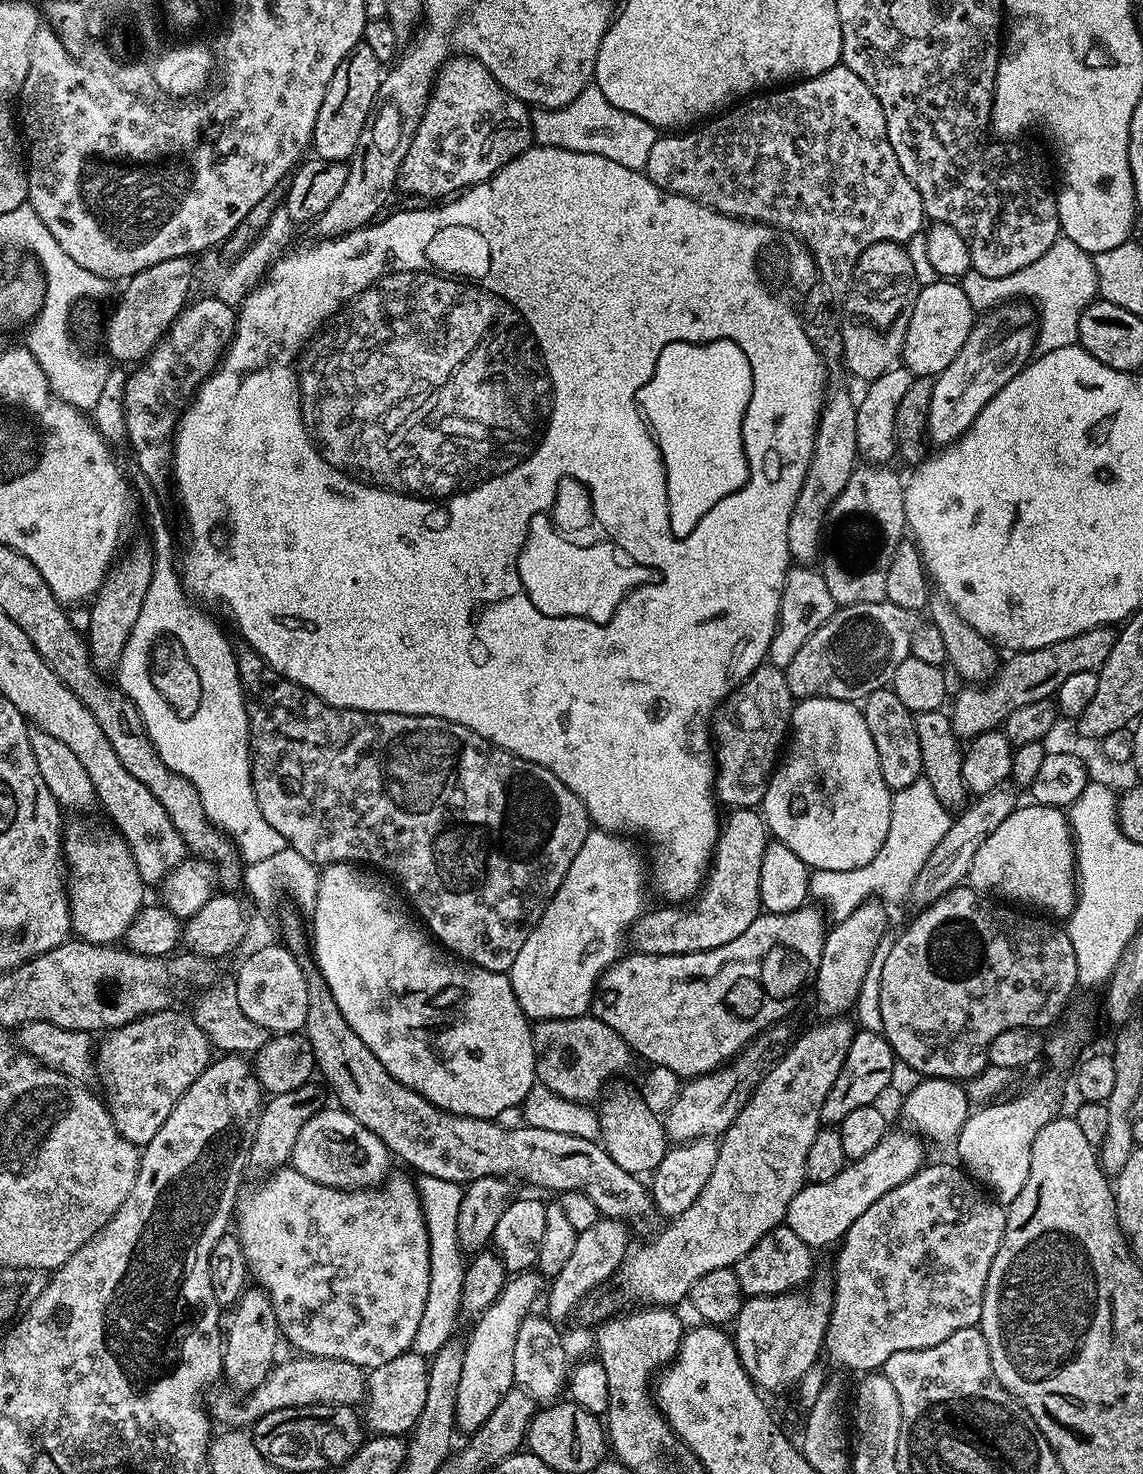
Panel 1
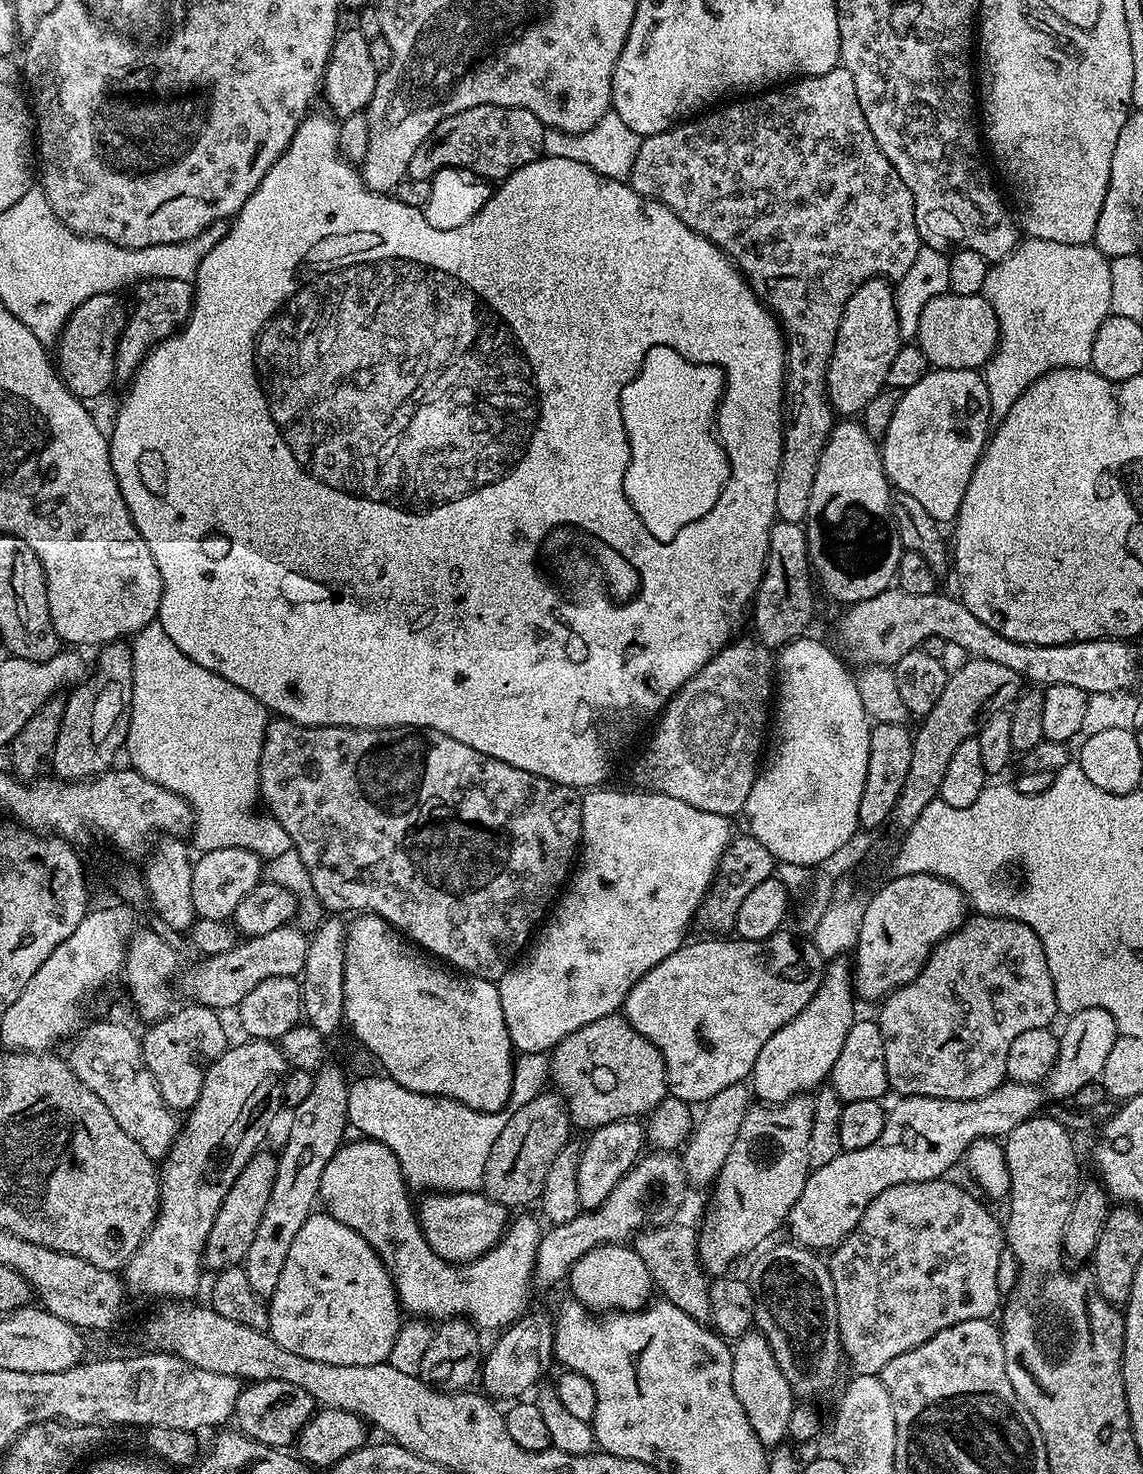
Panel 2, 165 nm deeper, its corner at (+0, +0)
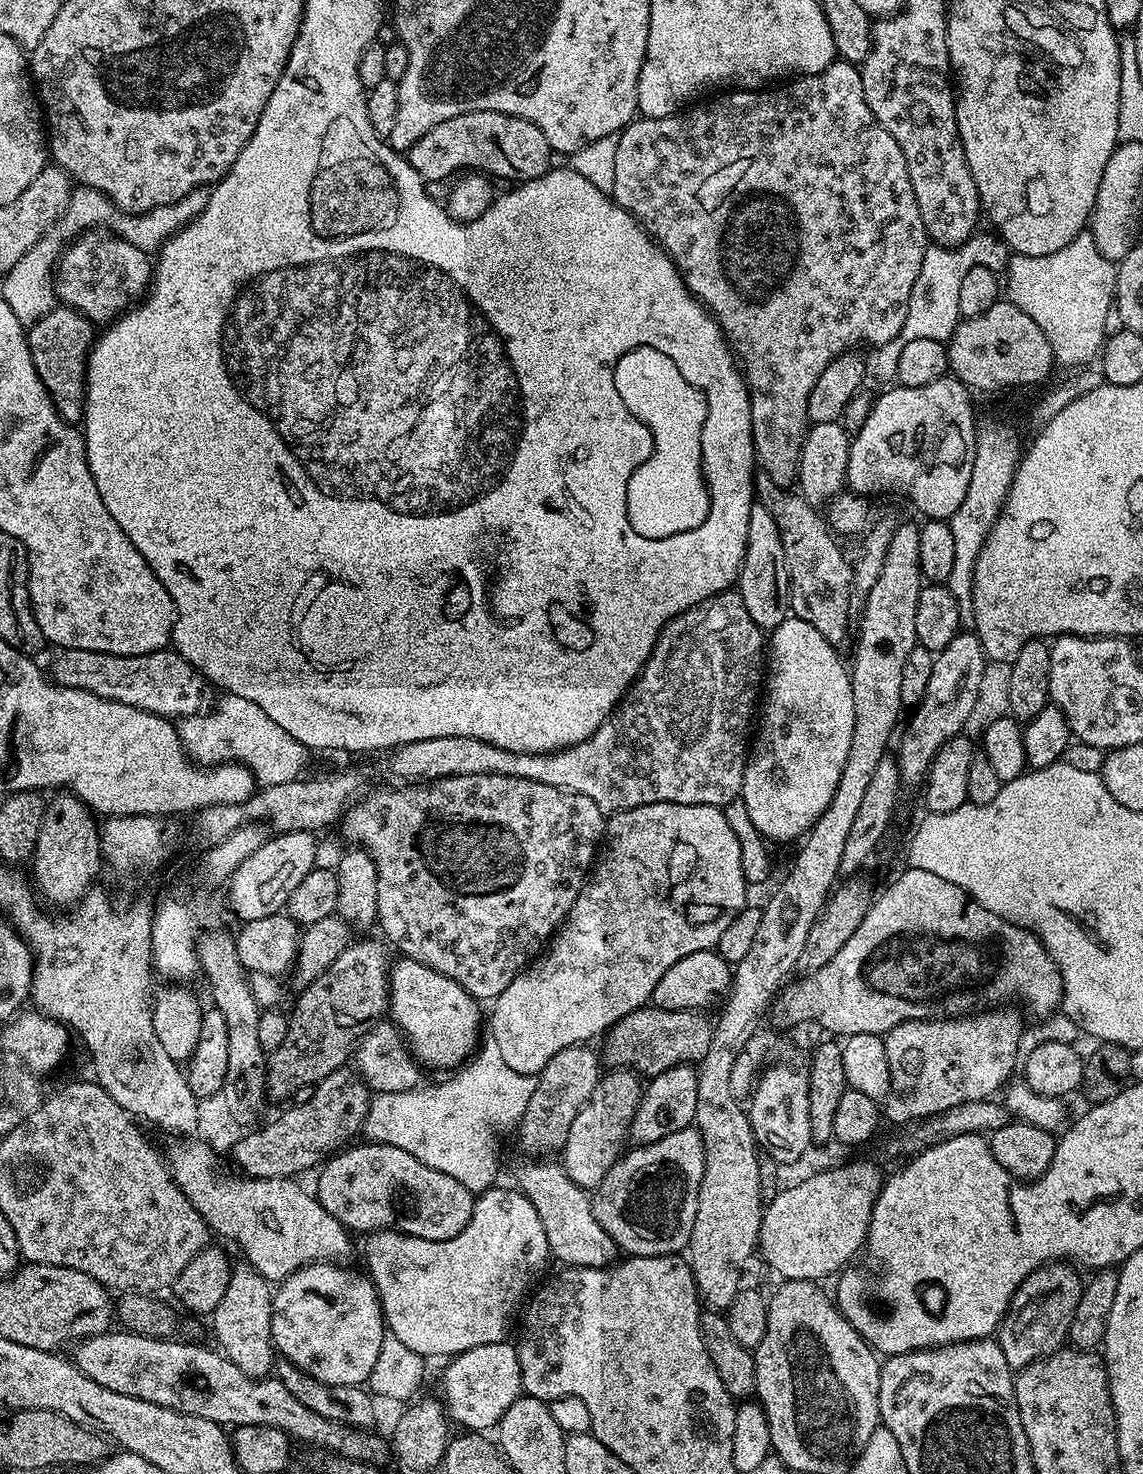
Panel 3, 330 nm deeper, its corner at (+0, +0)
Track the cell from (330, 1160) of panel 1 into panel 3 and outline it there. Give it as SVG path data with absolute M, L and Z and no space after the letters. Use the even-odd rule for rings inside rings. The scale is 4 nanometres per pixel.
M500 1187L485 1188L479 1193L472 1206L470 1222L462 1230L458 1244L456 1240L427 1240L395 1230L381 1230L367 1237L366 1272L380 1295L387 1331L422 1357L451 1358L474 1346L505 1343L509 1339L508 1331L511 1328L513 1331L518 1309L537 1283L536 1275L550 1261L546 1230L542 1230L538 1210L534 1210L524 1193L515 1187Z

